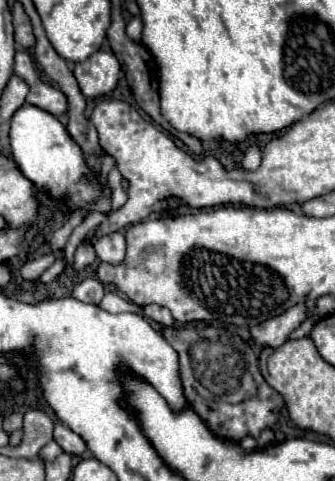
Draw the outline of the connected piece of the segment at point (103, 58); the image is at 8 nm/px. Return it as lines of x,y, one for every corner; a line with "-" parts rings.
97,51
87,61
73,65
73,75
85,97
101,97
117,85
121,65
113,53

